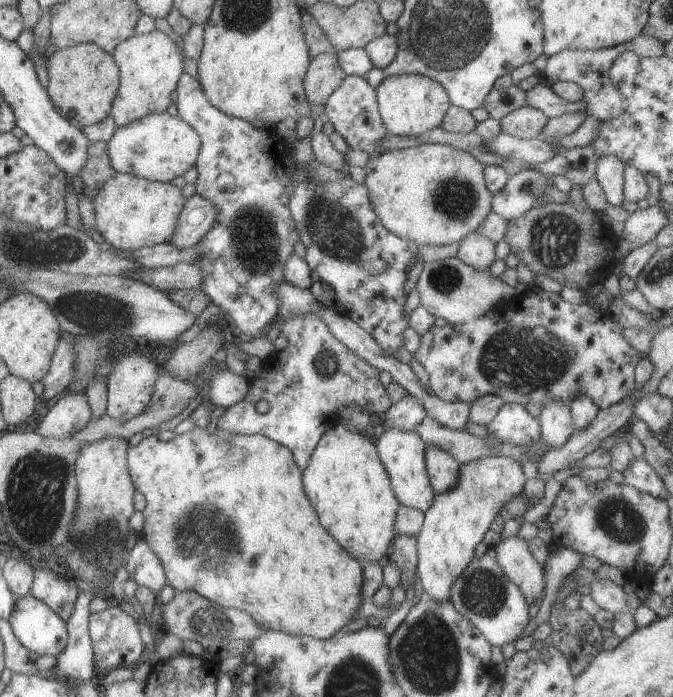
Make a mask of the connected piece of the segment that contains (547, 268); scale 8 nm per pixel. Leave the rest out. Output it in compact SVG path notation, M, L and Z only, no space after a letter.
M572 185L570 199L566 203L548 203L543 206L532 207L526 214L518 218L509 219L505 241L510 245L512 254L527 264L534 274L544 274L554 278L561 285L573 289L586 290L592 284L601 284L610 274L617 273L620 262L616 258L619 234L612 229L612 224L604 224L600 220L599 212L589 208L583 198L583 187Z

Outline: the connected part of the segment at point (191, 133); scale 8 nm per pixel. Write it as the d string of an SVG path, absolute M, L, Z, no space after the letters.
M167 112L149 114L126 126L116 128L107 142L110 164L117 173L128 173L146 180L169 182L183 176L196 164L200 150L200 136L179 116Z

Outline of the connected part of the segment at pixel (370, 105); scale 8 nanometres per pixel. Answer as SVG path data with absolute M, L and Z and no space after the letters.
M346 75L343 83L328 97L325 113L352 150L365 151L369 160L382 152L382 142L389 134L381 119L376 91L364 76Z

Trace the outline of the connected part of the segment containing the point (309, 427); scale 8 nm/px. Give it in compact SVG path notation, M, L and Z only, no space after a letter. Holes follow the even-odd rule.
M298 314L298 316L288 316L286 320L280 319L277 324L280 324L280 336L284 336L289 344L283 350L276 352L278 362L269 361L268 364L264 364L268 368L264 372L267 377L250 380L250 392L246 394L246 398L226 409L226 412L218 418L217 428L226 430L230 434L267 436L270 440L289 448L296 464L304 470L328 425L337 421L342 406L356 404L362 410L379 418L392 406L392 403L386 387L379 379L380 371L336 338L320 316ZM264 401L270 406L265 413L259 409L259 404Z

